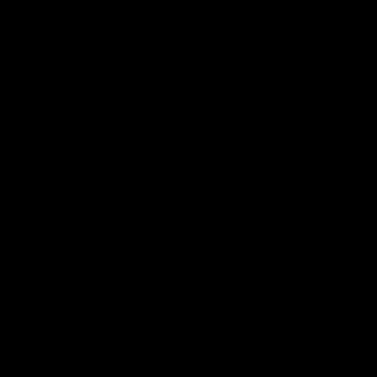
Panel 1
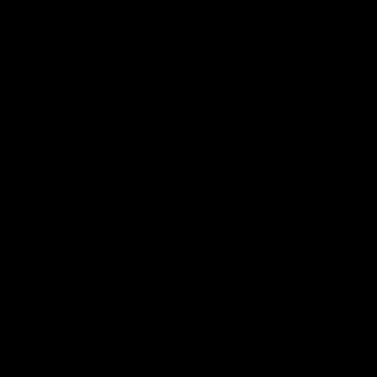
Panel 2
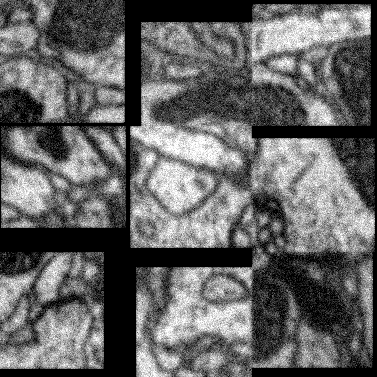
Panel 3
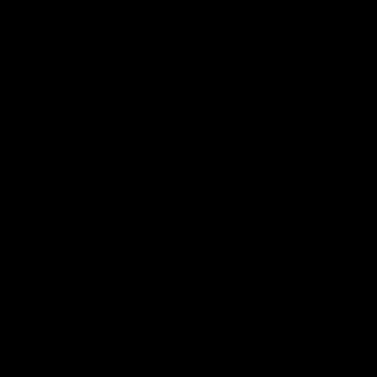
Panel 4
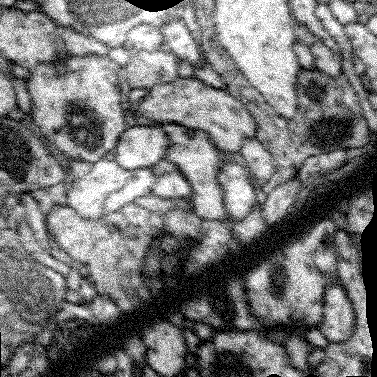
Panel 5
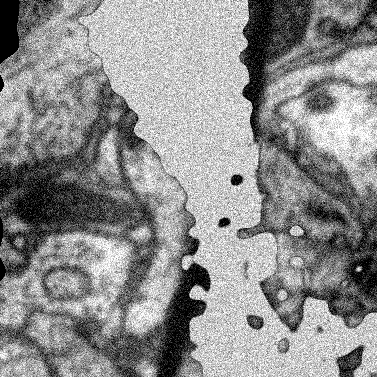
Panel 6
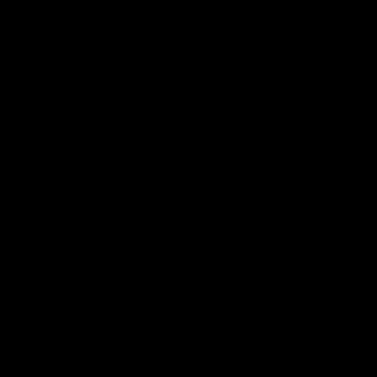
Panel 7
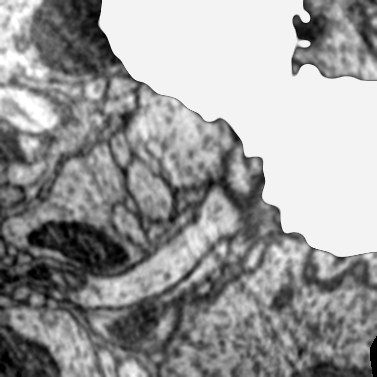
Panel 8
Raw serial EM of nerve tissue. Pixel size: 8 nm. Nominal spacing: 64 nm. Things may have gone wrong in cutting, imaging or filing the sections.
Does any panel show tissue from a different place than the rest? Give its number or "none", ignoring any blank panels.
5

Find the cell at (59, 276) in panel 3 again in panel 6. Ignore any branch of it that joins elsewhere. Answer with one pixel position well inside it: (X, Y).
(290, 133)

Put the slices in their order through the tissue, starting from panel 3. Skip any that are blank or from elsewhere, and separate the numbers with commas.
3, 6, 8

